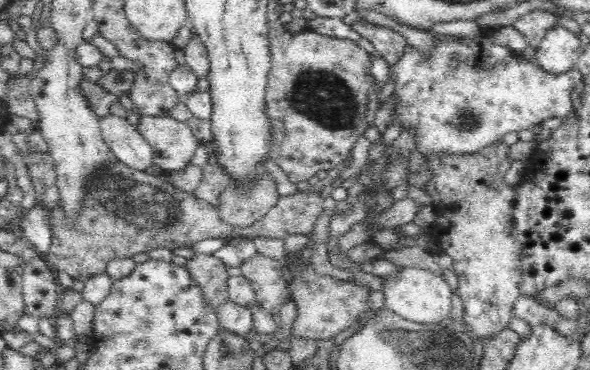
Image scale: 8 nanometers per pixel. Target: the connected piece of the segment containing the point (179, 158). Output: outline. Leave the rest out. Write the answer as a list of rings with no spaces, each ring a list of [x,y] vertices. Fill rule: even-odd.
[[[142,116],[138,133],[150,143],[154,164],[172,173],[192,162],[198,139],[184,122],[171,116]]]

